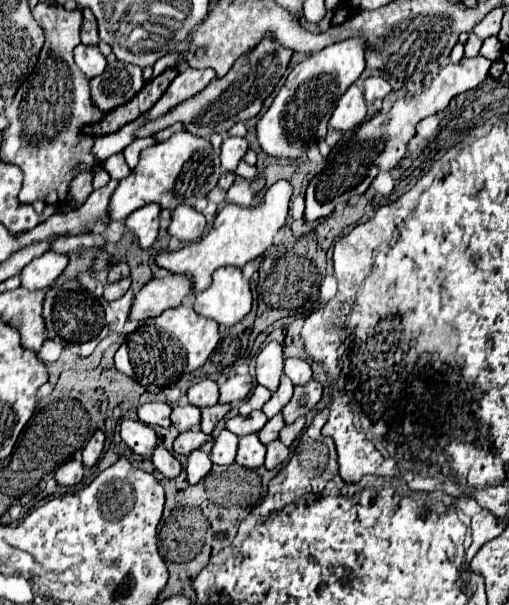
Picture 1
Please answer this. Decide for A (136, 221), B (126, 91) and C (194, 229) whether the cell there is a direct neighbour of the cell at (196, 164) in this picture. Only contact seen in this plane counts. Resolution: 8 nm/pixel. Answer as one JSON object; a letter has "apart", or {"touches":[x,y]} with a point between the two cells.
{"A":{"touches":[143,206]},"B":"apart","C":{"touches":[181,204]}}

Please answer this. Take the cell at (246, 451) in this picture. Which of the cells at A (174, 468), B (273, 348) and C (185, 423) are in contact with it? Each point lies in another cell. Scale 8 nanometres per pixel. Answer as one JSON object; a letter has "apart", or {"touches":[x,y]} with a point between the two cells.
{"A":"apart","B":"apart","C":"apart"}

